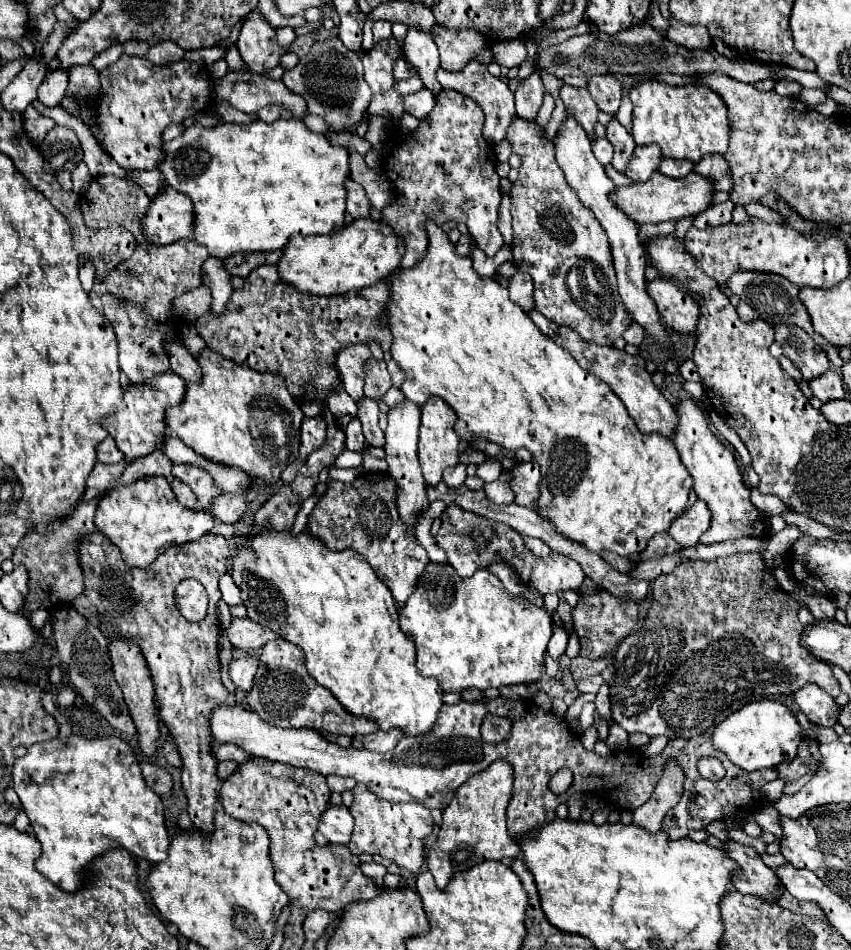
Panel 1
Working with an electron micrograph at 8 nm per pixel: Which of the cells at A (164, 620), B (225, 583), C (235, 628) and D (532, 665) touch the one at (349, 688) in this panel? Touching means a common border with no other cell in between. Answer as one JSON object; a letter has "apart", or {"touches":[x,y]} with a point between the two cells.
{"A":{"touches":[231,558]},"B":{"touches":[236,586]},"C":{"touches":[264,626]},"D":{"touches":[415,654]}}

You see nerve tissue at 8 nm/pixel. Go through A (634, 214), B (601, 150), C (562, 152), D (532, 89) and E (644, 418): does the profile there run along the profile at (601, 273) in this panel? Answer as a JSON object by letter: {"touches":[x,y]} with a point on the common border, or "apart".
{"A":"apart","B":"apart","C":{"touches":[599,225]},"D":{"touches":[524,119]},"E":{"touches":[576,332]}}

